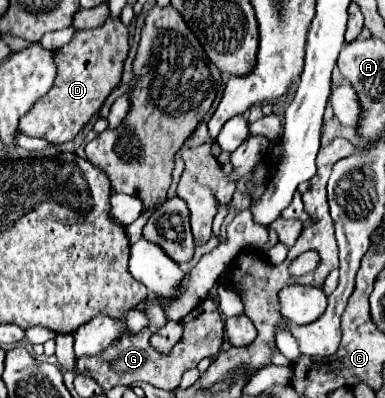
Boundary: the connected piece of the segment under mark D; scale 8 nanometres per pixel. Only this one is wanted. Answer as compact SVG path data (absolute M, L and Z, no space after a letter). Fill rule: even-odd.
M108 16L104 26L94 30L78 30L74 38L56 50L56 80L46 96L20 118L18 130L32 138L44 138L52 144L72 140L88 120L100 110L108 94L122 78L122 64L128 54L128 28L120 18Z

